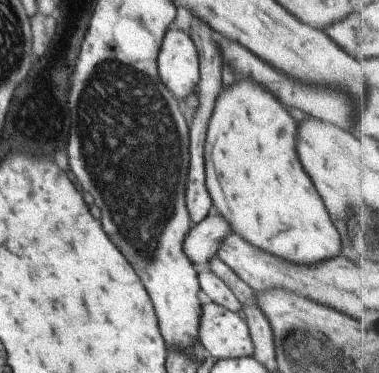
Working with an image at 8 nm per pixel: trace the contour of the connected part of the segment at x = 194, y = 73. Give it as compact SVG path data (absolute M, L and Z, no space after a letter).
M183 28L166 31L158 53L158 75L178 100L197 89L201 76L198 51Z

